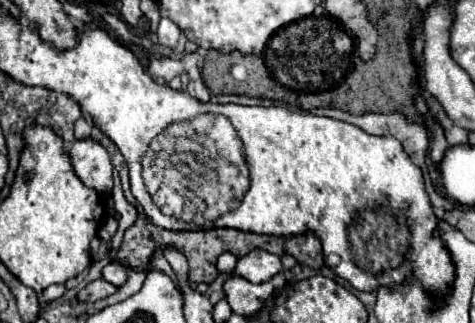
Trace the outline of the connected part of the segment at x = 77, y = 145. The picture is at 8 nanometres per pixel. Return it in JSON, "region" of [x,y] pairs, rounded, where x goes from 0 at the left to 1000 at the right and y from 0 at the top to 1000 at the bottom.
{"region":[[[177,427],[160,433],[143,477],[160,545],[206,588],[211,607],[227,607],[236,588],[236,489],[227,464],[198,427]]]}

